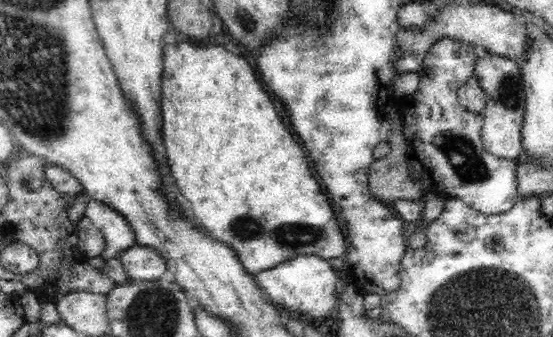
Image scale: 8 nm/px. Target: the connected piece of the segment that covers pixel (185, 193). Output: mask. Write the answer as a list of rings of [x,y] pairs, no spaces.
[[[179,39],[179,43],[162,46],[159,131],[170,173],[198,225],[213,233],[217,241],[232,246],[241,264],[253,275],[297,254],[316,254],[330,261],[348,249],[337,217],[309,167],[306,151],[285,127],[265,88],[251,71],[249,61],[227,51],[223,42],[197,47],[197,43]]]

